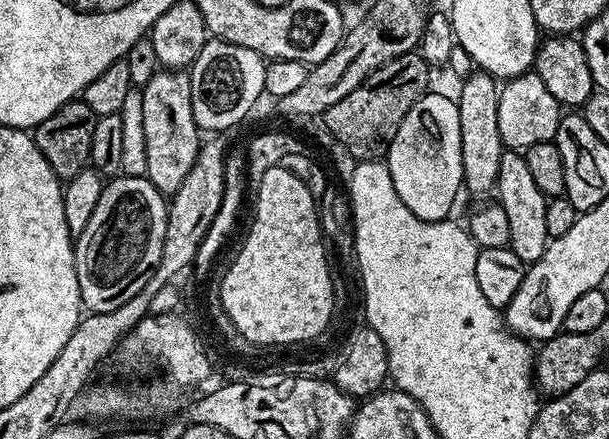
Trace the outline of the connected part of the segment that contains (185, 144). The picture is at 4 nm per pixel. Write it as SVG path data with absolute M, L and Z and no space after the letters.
M162 68L140 90L143 99L143 143L145 171L162 195L172 195L186 179L203 144L202 130L197 128L191 107L191 79L184 69Z

